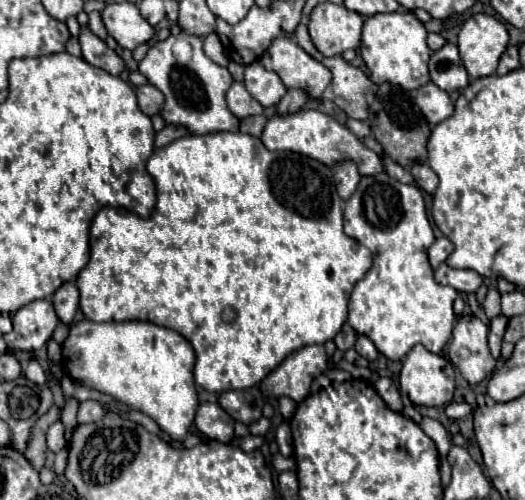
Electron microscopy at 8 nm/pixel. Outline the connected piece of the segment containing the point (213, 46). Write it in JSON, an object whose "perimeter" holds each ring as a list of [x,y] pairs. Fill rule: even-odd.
{"perimeter":[[[210,33],[208,37],[204,37],[204,53],[206,53],[214,63],[218,63],[218,65],[222,65],[222,67],[228,65],[228,57],[226,57],[226,53],[224,53],[224,49],[222,49],[222,43],[220,43],[220,39],[218,39],[216,33]]]}

